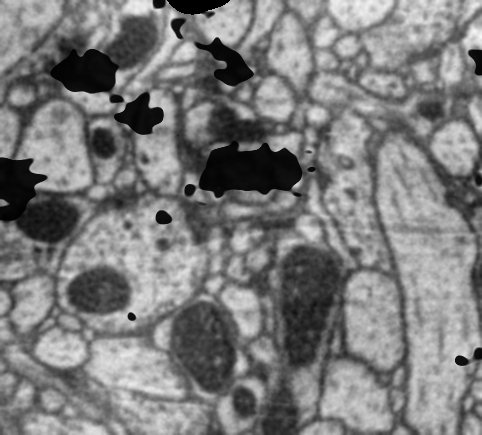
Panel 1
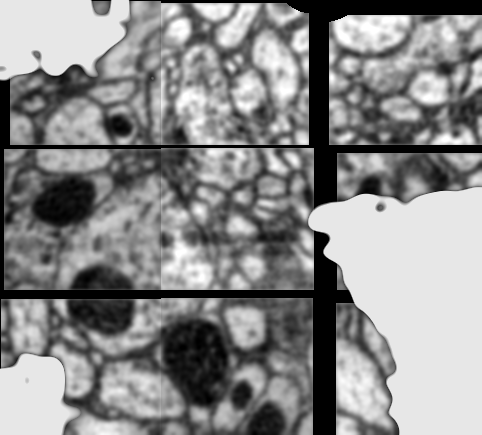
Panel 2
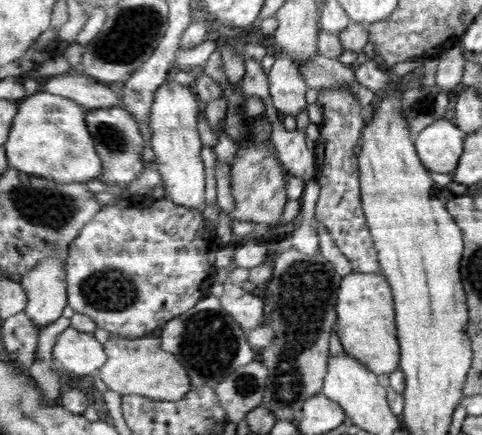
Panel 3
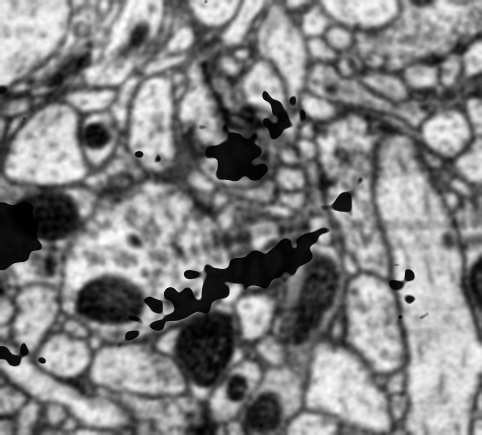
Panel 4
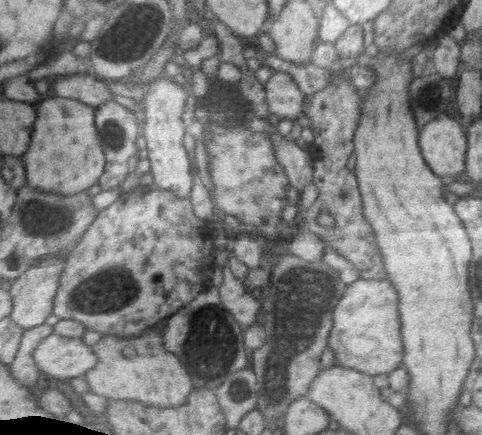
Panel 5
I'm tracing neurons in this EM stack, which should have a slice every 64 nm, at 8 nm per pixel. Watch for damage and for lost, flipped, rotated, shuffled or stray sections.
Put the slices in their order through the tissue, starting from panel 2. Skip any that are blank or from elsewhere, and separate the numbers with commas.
2, 4, 1, 3, 5

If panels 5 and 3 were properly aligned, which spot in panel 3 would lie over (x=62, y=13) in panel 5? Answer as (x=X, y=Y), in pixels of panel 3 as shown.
(x=57, y=15)

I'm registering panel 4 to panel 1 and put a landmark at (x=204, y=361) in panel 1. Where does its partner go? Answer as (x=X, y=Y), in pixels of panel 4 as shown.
(x=205, y=359)

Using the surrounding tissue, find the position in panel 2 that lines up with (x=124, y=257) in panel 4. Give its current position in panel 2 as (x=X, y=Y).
(x=116, y=240)

